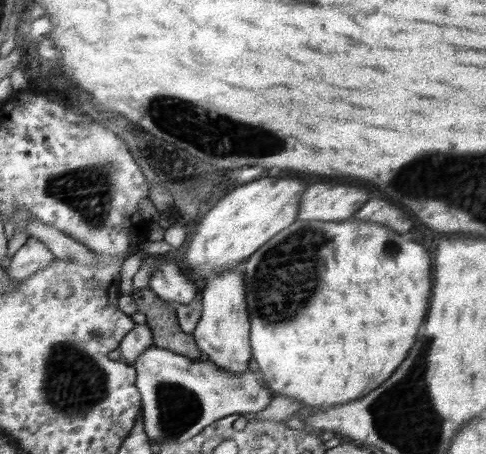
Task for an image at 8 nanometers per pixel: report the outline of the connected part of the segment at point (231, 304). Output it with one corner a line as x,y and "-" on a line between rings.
245,266
226,269
208,279
202,291
202,314
192,332
199,351
217,367
231,373
244,373
249,367
251,348
249,347
249,318
247,313

